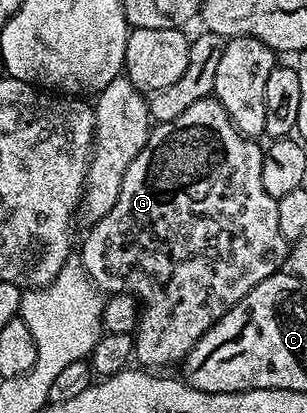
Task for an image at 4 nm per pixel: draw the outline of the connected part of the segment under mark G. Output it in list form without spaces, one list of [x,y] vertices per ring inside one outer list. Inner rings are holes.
[[[254,37],[228,38],[223,47],[223,56],[219,59],[215,71],[215,87],[212,95],[199,99],[199,103],[187,107],[187,111],[183,111],[183,115],[179,115],[176,119],[162,121],[152,126],[143,151],[139,151],[139,155],[135,155],[135,163],[131,163],[131,167],[127,167],[127,175],[123,175],[123,187],[119,187],[119,199],[115,199],[115,207],[111,207],[111,211],[107,215],[103,215],[103,219],[99,219],[90,228],[93,230],[86,235],[85,242],[81,245],[81,254],[79,254],[81,265],[89,280],[101,290],[102,294],[132,293],[137,298],[139,316],[133,337],[133,357],[136,364],[146,370],[161,371],[164,370],[161,369],[164,365],[175,364],[174,366],[176,366],[178,363],[184,362],[191,347],[195,347],[195,343],[199,343],[202,335],[216,321],[223,319],[223,315],[227,315],[227,311],[231,311],[231,307],[235,307],[235,303],[239,303],[239,299],[243,299],[243,295],[247,295],[255,286],[263,283],[263,279],[278,272],[286,264],[291,252],[291,245],[285,240],[283,231],[279,231],[277,198],[267,195],[267,191],[263,191],[263,149],[260,144],[257,146],[249,138],[257,136],[260,138],[265,132],[267,111],[263,107],[263,94],[266,91],[267,79],[271,76],[271,71],[277,68],[278,64],[278,54],[274,53],[271,47],[267,47],[267,43]]]

